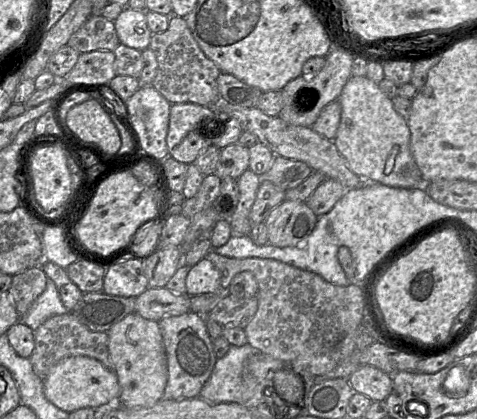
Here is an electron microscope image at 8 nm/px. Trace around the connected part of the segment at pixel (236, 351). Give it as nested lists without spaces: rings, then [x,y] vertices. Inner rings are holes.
[[[249,343],[230,346],[226,355],[217,358],[211,376],[199,393],[209,403],[241,403],[241,374],[244,361],[258,349]]]

